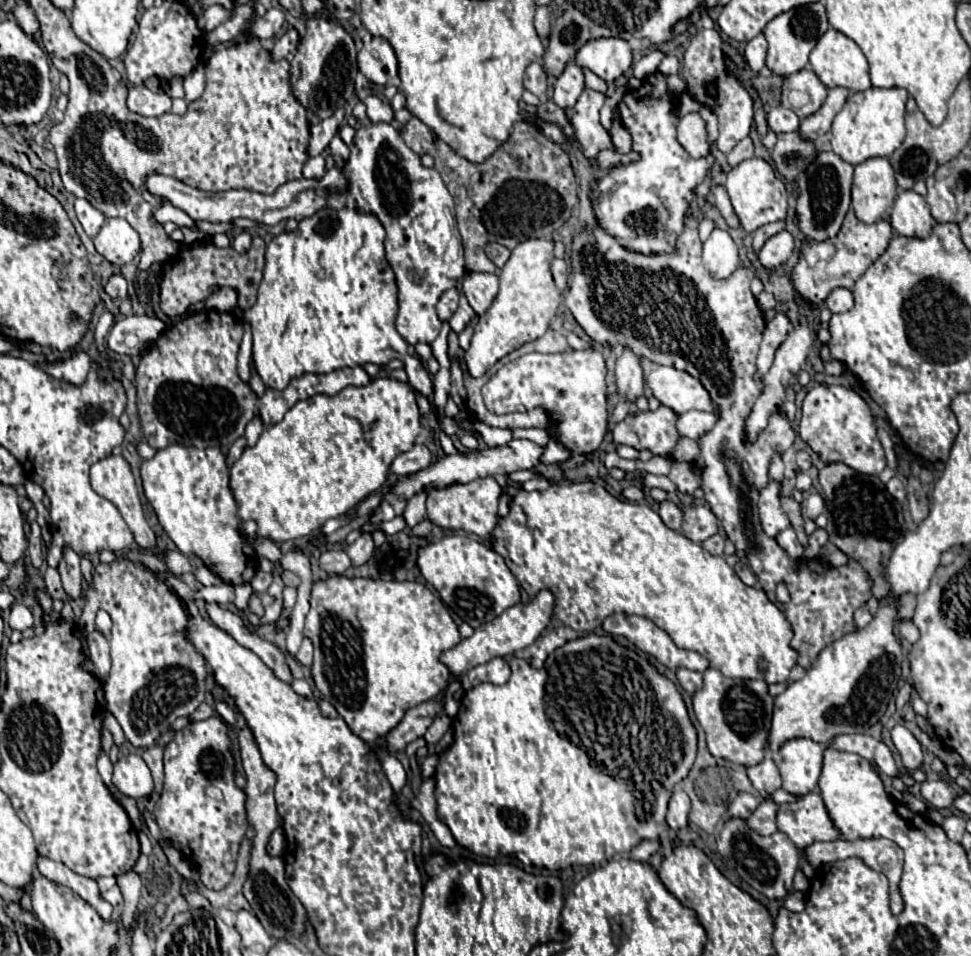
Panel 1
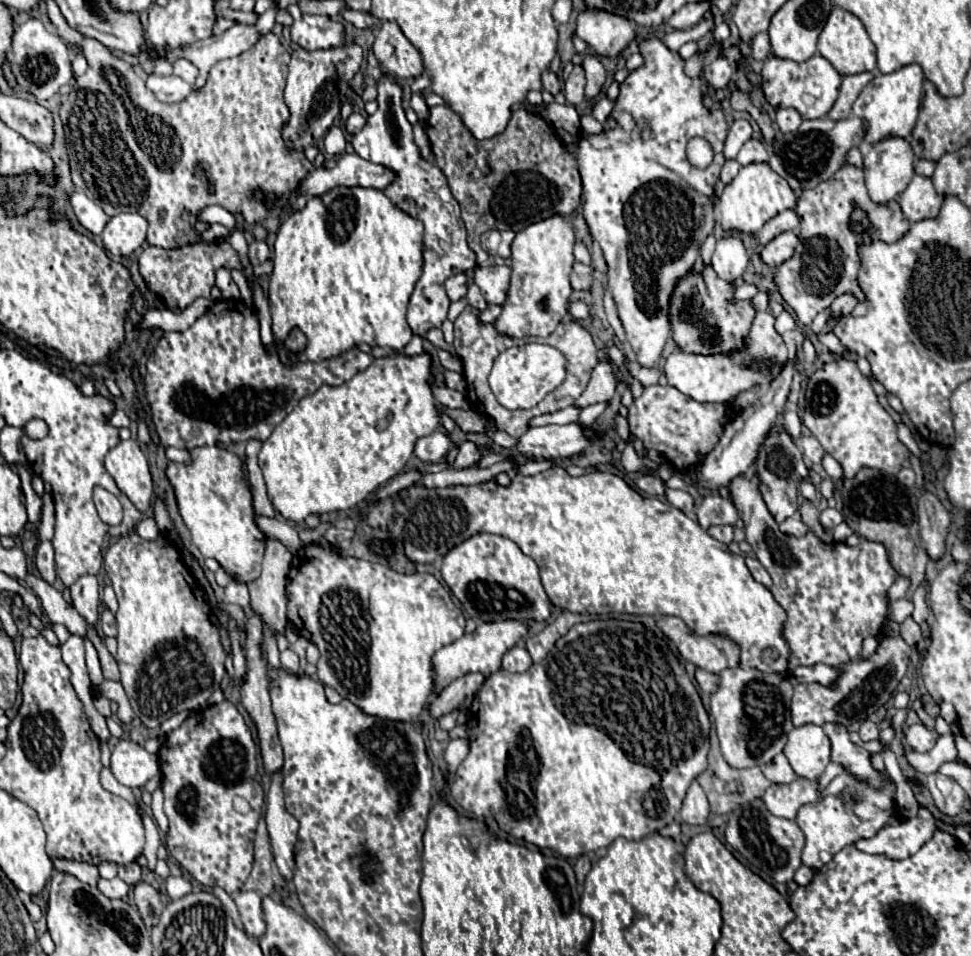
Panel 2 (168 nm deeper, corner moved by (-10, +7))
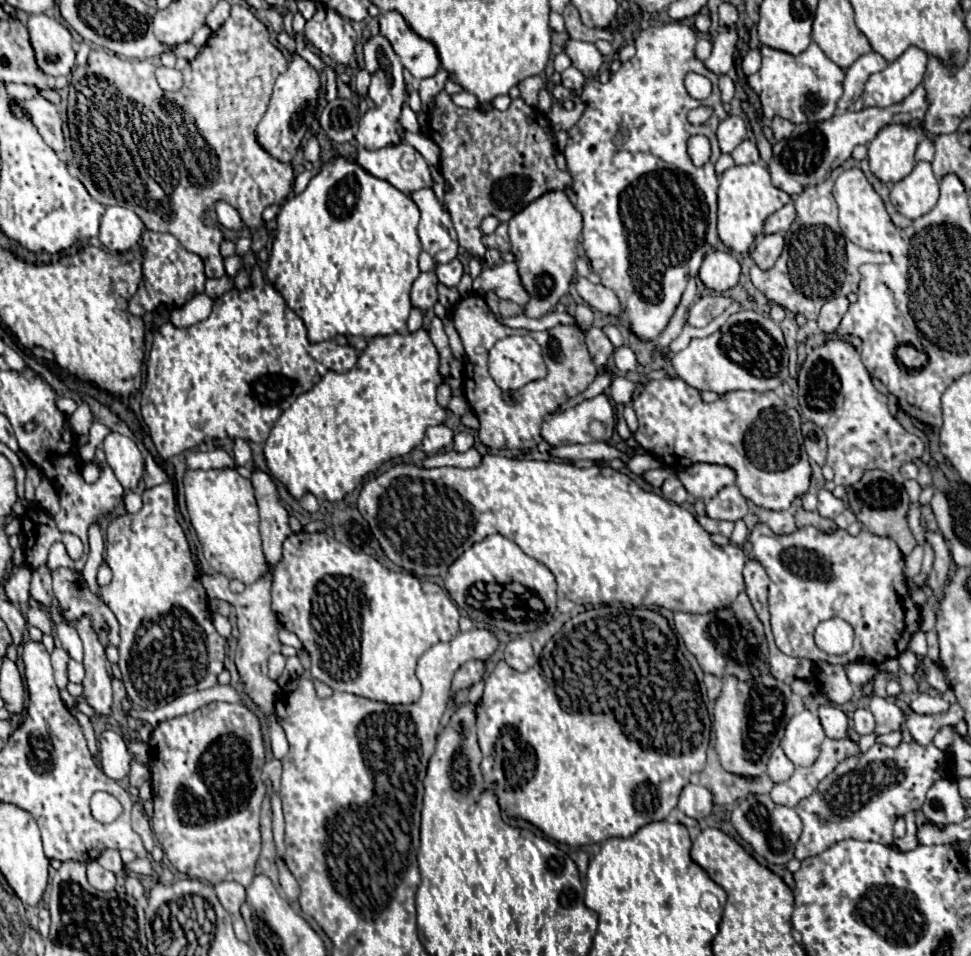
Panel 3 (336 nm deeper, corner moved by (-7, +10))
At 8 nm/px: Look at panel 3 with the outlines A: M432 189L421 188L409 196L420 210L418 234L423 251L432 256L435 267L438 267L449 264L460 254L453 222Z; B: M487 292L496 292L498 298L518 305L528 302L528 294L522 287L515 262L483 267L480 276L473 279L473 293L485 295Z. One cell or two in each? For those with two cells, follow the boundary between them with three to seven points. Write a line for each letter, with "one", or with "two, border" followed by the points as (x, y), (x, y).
A: one
B: one

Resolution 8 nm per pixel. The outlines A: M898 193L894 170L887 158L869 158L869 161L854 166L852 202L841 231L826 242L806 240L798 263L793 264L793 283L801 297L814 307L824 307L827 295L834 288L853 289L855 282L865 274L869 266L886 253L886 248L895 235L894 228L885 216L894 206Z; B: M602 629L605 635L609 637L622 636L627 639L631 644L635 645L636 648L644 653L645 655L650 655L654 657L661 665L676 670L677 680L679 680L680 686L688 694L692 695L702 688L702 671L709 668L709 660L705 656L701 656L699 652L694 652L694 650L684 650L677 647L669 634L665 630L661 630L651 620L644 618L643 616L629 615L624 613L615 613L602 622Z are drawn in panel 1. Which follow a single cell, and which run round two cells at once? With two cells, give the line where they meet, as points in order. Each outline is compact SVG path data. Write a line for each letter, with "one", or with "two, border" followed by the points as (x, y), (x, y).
A: two, border (851, 208), (854, 215), (865, 223), (873, 223), (878, 219), (884, 218)
B: two, border (675, 669), (687, 667), (701, 672)

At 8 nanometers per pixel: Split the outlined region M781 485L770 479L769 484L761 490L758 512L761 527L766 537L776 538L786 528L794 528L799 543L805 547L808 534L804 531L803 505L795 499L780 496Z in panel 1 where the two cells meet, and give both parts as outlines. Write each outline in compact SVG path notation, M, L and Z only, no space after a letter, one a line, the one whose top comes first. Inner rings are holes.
M770 479L769 484L761 490L758 501L758 512L761 527L766 537L776 538L777 534L791 527L787 513L780 502L781 485Z
M780 496L781 506L783 511L787 513L789 517L791 527L794 528L797 539L799 539L799 543L805 547L806 543L808 543L808 534L804 531L804 516L803 516L803 505L799 502L796 502L795 499Z

